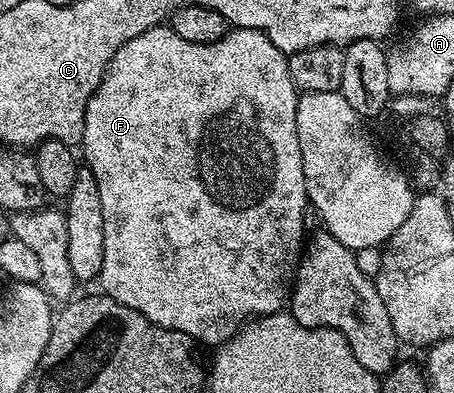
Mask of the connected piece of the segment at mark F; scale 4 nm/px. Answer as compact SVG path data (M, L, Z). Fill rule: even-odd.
M161 24L142 32L142 36L134 36L134 40L126 40L118 52L110 60L98 88L90 96L86 104L86 116L84 117L84 136L82 147L84 146L84 158L87 169L92 171L94 180L98 184L98 196L102 196L102 220L104 221L104 251L102 252L102 268L98 279L99 289L107 294L109 298L118 304L126 304L126 308L134 308L146 316L154 324L162 328L170 328L178 332L186 332L186 336L193 338L198 344L204 342L211 348L219 347L221 344L229 342L233 336L249 320L262 318L266 314L279 314L285 309L290 298L292 283L296 281L296 268L300 265L300 256L306 245L306 231L304 229L304 213L309 208L308 189L306 188L306 176L302 172L302 148L298 144L298 100L300 94L297 91L294 80L288 71L287 57L282 53L266 34L261 30L242 30L239 28L229 29L222 40L211 42L210 44L194 44L190 40L182 40L178 32L172 30L171 25Z

